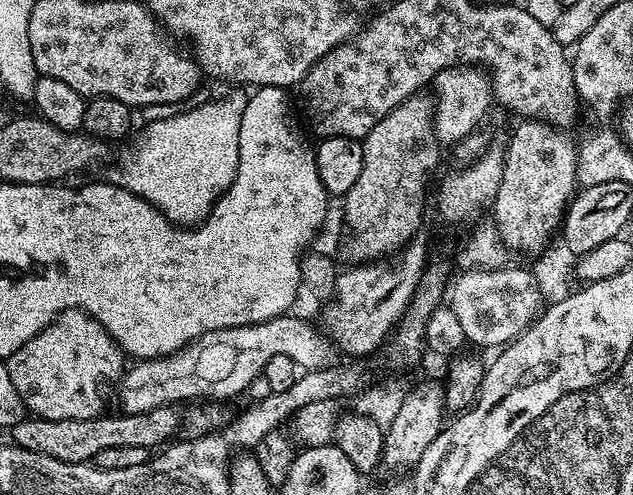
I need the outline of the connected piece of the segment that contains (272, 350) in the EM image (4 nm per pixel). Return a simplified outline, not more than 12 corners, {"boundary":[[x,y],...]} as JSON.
{"boundary":[[294,313],[209,331],[135,362],[117,384],[135,415],[227,401],[272,357],[335,366],[325,330]]}

